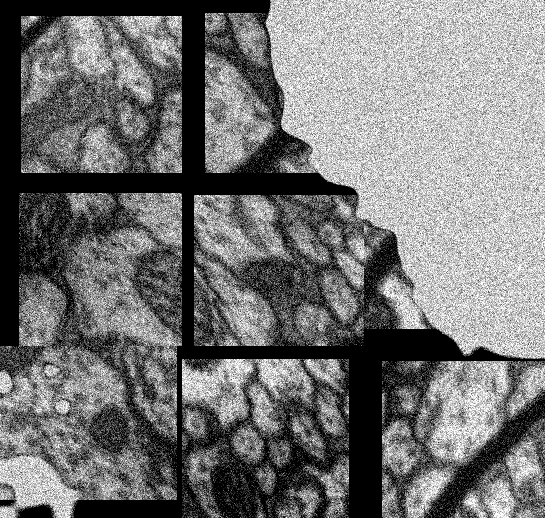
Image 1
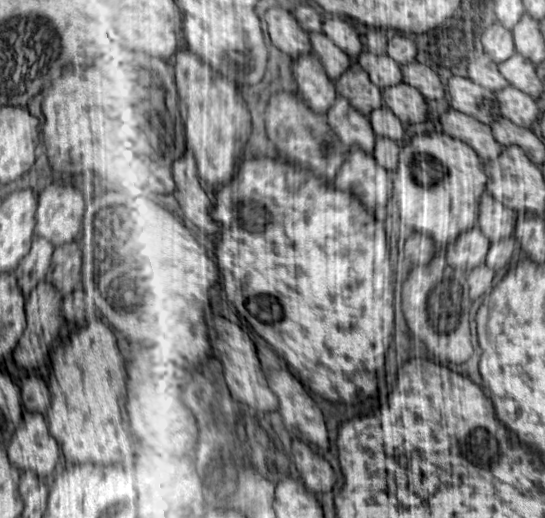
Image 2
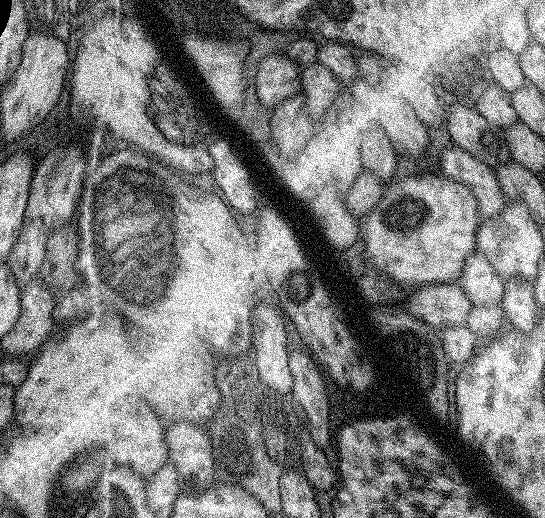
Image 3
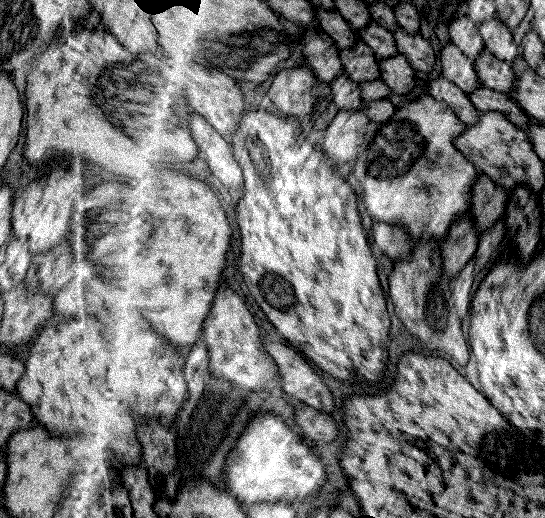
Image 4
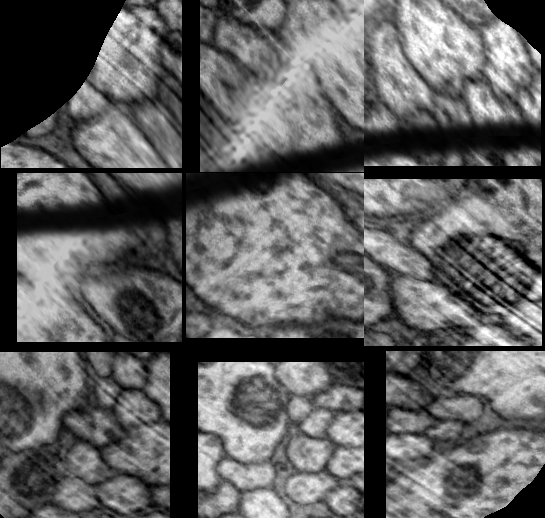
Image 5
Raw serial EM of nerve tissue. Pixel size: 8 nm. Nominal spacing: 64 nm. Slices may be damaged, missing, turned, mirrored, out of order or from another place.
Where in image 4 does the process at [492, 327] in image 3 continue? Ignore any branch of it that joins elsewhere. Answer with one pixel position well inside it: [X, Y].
[489, 244]

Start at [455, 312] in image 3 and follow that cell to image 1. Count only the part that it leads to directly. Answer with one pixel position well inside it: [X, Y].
[247, 445]

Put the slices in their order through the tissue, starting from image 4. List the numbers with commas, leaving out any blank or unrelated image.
4, 5, 1, 2, 3

